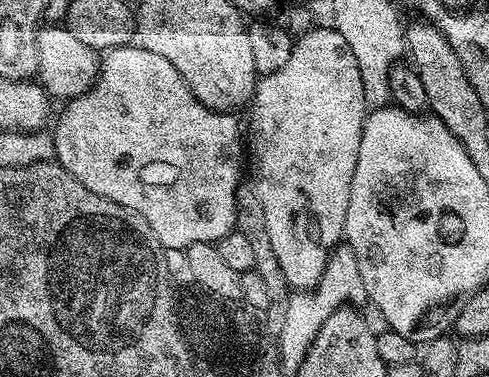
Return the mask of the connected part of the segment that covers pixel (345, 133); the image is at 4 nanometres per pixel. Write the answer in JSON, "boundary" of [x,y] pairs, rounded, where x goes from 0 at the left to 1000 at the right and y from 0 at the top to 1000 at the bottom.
{"boundary":[[[634,74],[601,106],[595,156],[587,156],[583,175],[528,212],[505,289],[505,438],[517,446],[513,496],[530,538],[538,538],[554,666],[571,687],[571,708],[579,708],[585,759],[599,772],[642,767],[677,663],[699,637],[734,369],[751,308],[734,170],[716,125],[685,74],[648,74]]]}

